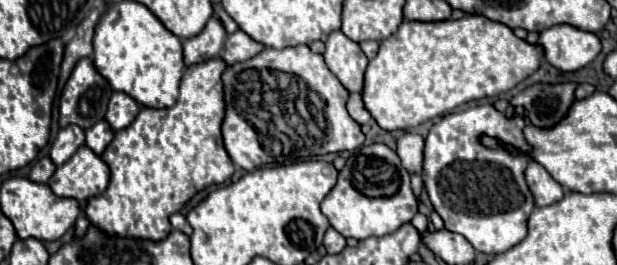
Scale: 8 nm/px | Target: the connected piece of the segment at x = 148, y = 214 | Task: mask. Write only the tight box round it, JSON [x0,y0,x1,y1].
[85,18,235,242]

